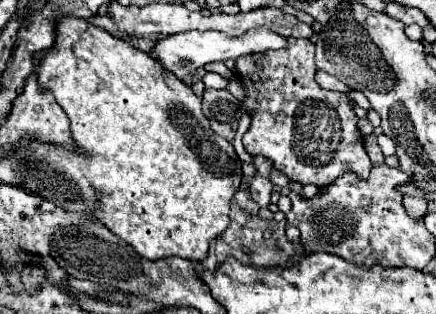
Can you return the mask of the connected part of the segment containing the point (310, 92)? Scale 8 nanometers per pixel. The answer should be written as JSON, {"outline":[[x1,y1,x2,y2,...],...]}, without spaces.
{"outline":[[287,38,283,50,267,50,267,54,247,54,247,58,237,58,235,72,245,90,245,100,239,104,251,116,251,126,243,134,243,146,249,154,269,158,279,172,301,184,329,186,345,172,353,172,359,178,369,176,371,160,363,148,363,136,357,128,357,116,351,110,347,94,323,90,315,82,315,44,311,40]]}

